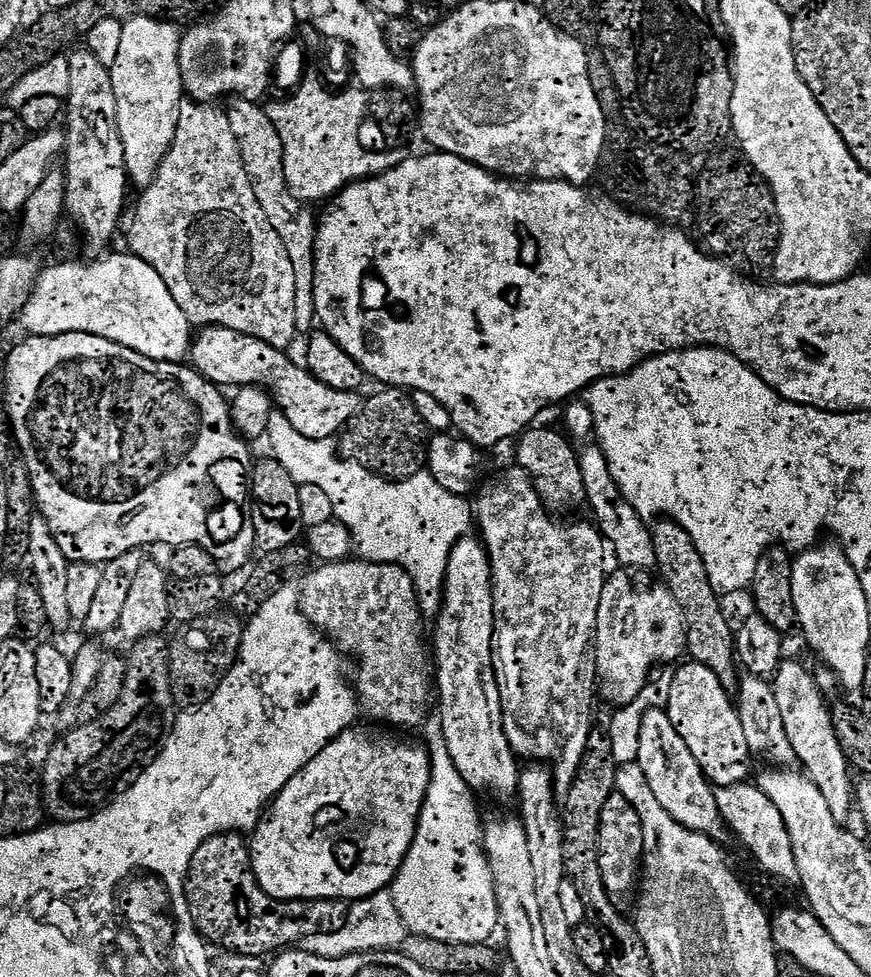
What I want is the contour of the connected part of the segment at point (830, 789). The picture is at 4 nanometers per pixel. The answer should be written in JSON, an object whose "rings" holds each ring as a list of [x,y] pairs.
{"rings":[[[788,658],[780,664],[774,673],[774,687],[778,698],[778,710],[782,710],[782,726],[786,726],[786,738],[790,738],[793,757],[797,761],[800,759],[799,767],[822,790],[822,796],[826,798],[826,803],[830,806],[830,814],[834,814],[834,818],[839,824],[847,825],[849,823],[848,815],[851,817],[854,812],[852,778],[849,775],[849,763],[844,756],[841,737],[838,735],[838,730],[836,734],[836,728],[832,725],[832,716],[828,713],[828,704],[824,701],[823,694],[820,693],[819,682],[808,673],[806,665]]]}

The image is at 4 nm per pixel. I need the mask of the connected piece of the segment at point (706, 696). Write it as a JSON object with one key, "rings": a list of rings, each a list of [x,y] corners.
{"rings":[[[695,662],[681,663],[672,676],[672,685],[668,688],[668,704],[666,711],[670,722],[682,734],[686,746],[690,746],[690,754],[698,762],[704,775],[713,785],[741,784],[748,776],[748,743],[742,730],[740,713],[737,705],[730,697],[729,689],[705,664]]]}

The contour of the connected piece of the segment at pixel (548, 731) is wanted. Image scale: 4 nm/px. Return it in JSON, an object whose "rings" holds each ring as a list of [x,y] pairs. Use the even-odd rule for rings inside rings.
{"rings":[[[511,466],[505,472],[492,476],[488,481],[485,479],[479,485],[474,499],[474,524],[480,532],[479,539],[482,541],[485,551],[488,554],[489,566],[492,569],[492,596],[493,596],[493,622],[495,629],[491,639],[490,664],[496,667],[496,684],[500,687],[498,692],[498,708],[502,713],[504,722],[504,733],[510,742],[512,751],[517,757],[533,756],[533,761],[548,762],[544,760],[556,760],[554,767],[554,788],[557,793],[567,793],[572,779],[576,777],[578,766],[584,757],[588,731],[594,726],[592,720],[592,696],[597,695],[598,681],[596,679],[596,662],[594,659],[594,637],[596,635],[596,618],[598,614],[598,602],[606,590],[604,584],[604,550],[606,552],[606,541],[602,537],[600,529],[595,523],[587,524],[584,520],[564,520],[568,518],[557,518],[546,507],[540,495],[532,483],[531,476],[527,470],[519,466]]]}

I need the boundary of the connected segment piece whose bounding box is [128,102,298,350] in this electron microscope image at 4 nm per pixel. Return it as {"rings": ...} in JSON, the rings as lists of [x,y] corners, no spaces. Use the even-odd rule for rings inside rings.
{"rings":[[[212,102],[181,103],[174,142],[170,146],[170,150],[166,154],[166,158],[162,162],[162,166],[158,170],[152,185],[139,193],[140,201],[136,204],[136,217],[133,218],[132,229],[128,232],[128,244],[132,247],[129,249],[131,255],[142,258],[147,264],[154,266],[154,270],[158,270],[158,274],[162,274],[162,282],[166,282],[170,294],[174,294],[174,302],[178,302],[178,306],[182,306],[182,314],[186,314],[189,324],[207,326],[209,328],[226,326],[230,330],[238,330],[242,334],[250,334],[275,348],[288,350],[288,347],[292,344],[292,339],[297,339],[298,336],[296,319],[294,318],[294,298],[296,297],[294,266],[290,263],[290,254],[286,254],[286,246],[282,246],[282,238],[278,238],[278,230],[273,224],[273,217],[264,212],[259,202],[222,202],[222,198],[226,198],[228,194],[216,194],[220,202],[214,200],[214,194],[212,194],[214,192],[214,186],[212,186],[214,168],[218,170],[218,178],[216,178],[218,188],[216,188],[216,192],[224,192],[224,190],[231,189],[242,189],[242,192],[250,192],[253,189],[250,178],[246,174],[246,166],[242,162],[242,154],[238,150],[238,142],[234,138],[234,130],[230,130],[230,118],[227,111],[223,107],[216,107],[220,106]]]}

